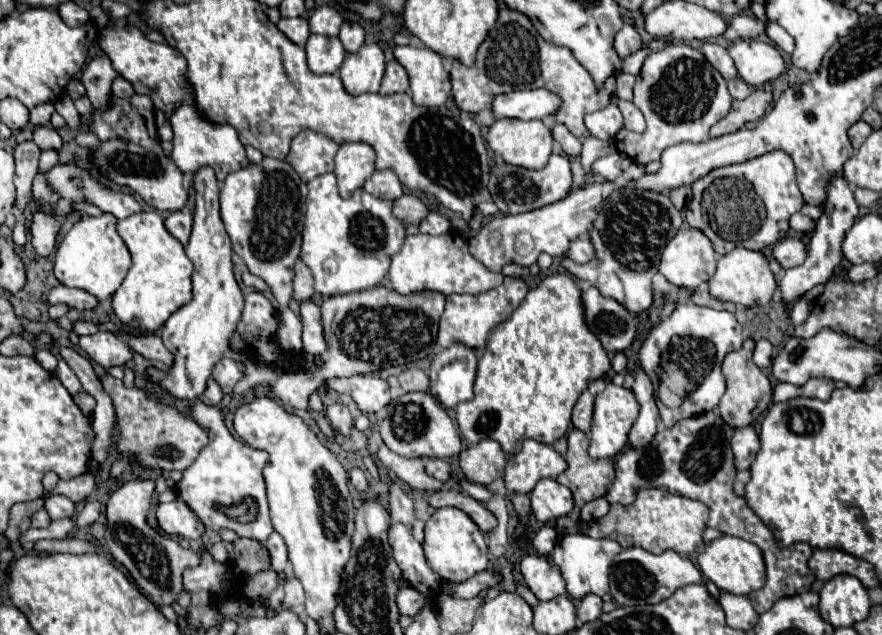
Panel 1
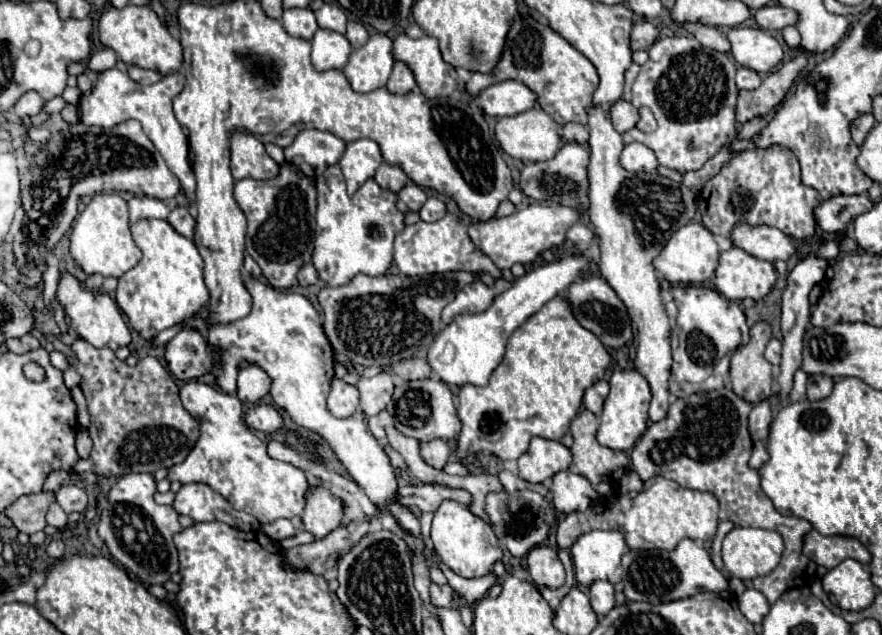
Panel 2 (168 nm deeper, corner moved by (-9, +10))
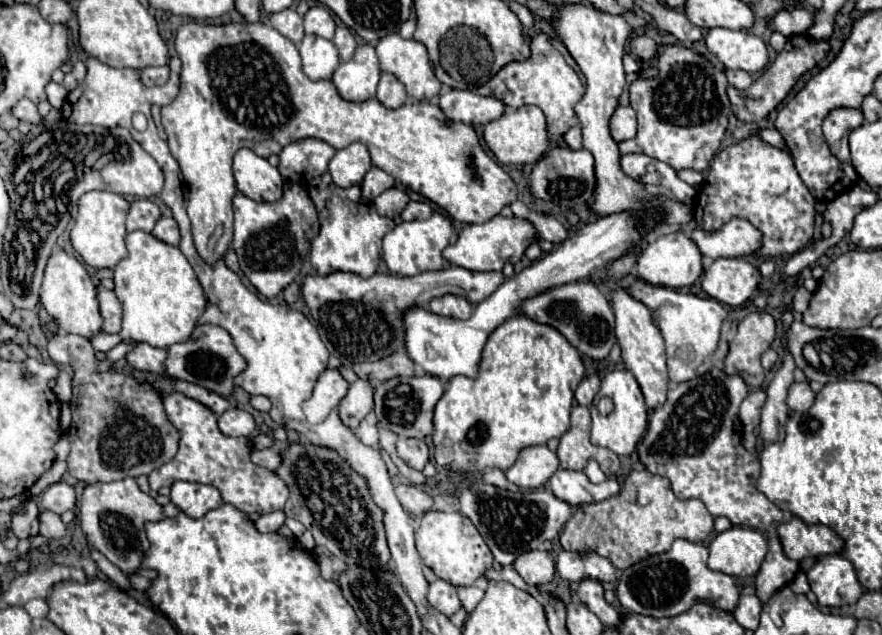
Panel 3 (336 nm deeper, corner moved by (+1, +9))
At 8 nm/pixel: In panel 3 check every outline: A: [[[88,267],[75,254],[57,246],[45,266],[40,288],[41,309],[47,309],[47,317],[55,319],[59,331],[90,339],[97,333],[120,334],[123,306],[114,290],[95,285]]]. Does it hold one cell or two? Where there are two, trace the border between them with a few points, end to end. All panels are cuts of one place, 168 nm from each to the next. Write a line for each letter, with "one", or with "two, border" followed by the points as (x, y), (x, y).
A: two, border (97, 285), (95, 291), (98, 311), (101, 317), (101, 331)

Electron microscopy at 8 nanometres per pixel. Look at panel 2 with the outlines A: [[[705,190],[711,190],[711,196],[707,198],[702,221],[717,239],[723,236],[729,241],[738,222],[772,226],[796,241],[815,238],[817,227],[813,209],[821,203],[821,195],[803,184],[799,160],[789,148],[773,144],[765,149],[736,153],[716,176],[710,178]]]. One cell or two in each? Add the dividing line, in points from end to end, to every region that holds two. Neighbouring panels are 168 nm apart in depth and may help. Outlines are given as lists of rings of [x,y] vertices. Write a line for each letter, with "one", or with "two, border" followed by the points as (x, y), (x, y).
A: one

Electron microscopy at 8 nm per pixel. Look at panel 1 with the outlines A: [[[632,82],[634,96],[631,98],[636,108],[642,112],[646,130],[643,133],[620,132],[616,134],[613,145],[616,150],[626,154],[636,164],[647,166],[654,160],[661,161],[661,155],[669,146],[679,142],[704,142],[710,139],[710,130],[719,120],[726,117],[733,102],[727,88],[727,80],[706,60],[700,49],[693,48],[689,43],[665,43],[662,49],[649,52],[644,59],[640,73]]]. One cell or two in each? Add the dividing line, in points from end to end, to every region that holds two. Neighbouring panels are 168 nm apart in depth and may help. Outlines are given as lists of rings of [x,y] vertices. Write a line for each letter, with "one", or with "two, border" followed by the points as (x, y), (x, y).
A: one

